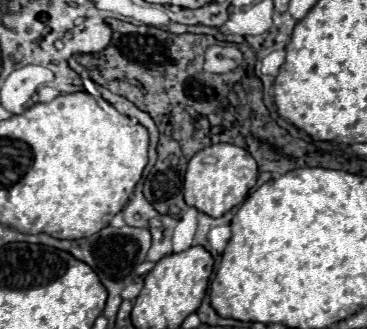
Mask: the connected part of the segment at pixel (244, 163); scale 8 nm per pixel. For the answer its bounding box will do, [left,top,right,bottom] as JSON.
[182,144,256,218]

